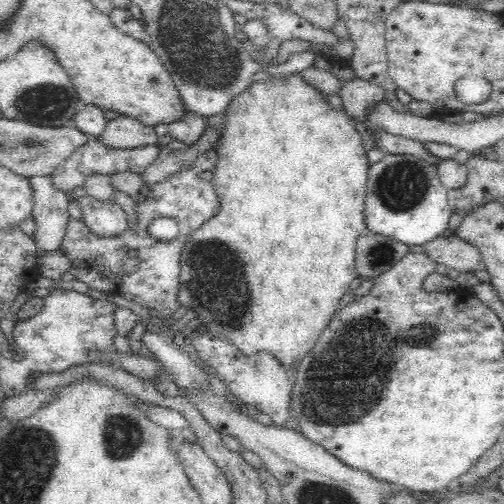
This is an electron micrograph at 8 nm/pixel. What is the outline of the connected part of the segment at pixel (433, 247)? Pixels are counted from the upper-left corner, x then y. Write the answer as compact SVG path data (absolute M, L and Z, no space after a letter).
M453 235L451 237L436 237L430 242L423 245L424 253L430 259L437 262L437 264L445 264L447 268L453 273L468 272L475 270L483 270L485 268L482 262L482 255L476 246L470 244L468 241L462 240L460 237Z

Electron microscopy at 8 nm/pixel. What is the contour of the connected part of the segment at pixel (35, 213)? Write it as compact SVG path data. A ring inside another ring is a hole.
M52 175L29 176L34 191L31 215L36 222L32 238L42 251L59 249L69 220L69 194L58 191L52 183Z

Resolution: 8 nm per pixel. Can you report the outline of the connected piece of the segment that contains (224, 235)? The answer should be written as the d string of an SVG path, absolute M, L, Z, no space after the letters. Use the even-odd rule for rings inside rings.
M299 72L292 73L291 75L276 78L271 76L272 78L269 80L267 74L260 75L255 78L255 80L244 90L244 92L240 92L240 94L236 95L230 104L228 104L224 114L225 119L223 120L223 131L221 131L221 138L218 140L217 146L217 155L218 160L215 166L214 176L212 178L212 184L216 195L220 201L220 208L217 210L217 213L210 218L210 220L206 220L205 223L201 224L201 227L198 227L187 240L184 248L182 249L180 255L180 272L179 272L179 283L181 284L177 288L177 301L179 306L186 306L188 310L194 310L194 314L196 314L196 318L200 320L200 326L206 326L208 332L215 336L215 338L219 338L220 340L229 340L243 354L244 356L252 356L252 354L256 354L256 352L269 352L274 358L276 358L277 362L279 362L286 370L292 366L292 364L296 364L296 362L300 362L312 348L314 348L314 344L316 340L320 338L320 334L326 326L328 326L328 322L334 318L335 311L340 307L338 301L346 294L348 290L348 286L350 283L357 277L356 276L356 267L354 267L354 262L356 257L356 251L354 248L356 246L356 241L360 238L360 235L366 233L368 231L368 227L366 227L364 222L364 208L365 208L365 197L367 194L367 176L369 169L369 162L367 157L367 151L362 147L362 138L358 131L356 131L355 125L350 120L349 114L344 109L333 109L326 103L326 95L318 90L314 86L310 86L306 80L302 79Z

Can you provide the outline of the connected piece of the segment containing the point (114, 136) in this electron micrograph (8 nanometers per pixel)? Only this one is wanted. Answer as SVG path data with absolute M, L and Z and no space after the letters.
M120 114L118 118L107 122L99 138L106 146L118 149L157 144L156 131L153 126L146 126L136 118Z

